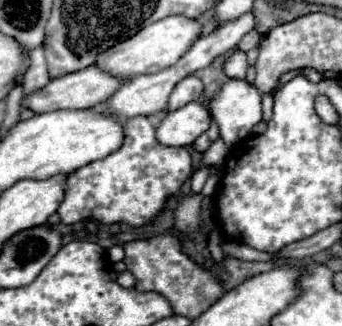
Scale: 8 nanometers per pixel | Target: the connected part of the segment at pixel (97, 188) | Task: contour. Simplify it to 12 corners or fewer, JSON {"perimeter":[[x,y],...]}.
{"perimeter":[[147,116],[67,176],[63,224],[155,222],[193,174]]}

